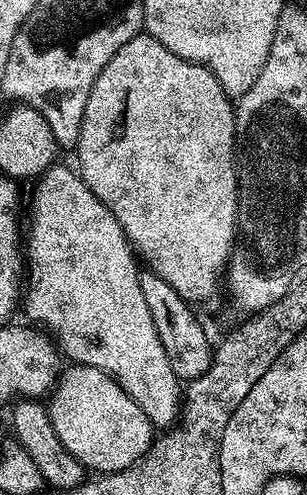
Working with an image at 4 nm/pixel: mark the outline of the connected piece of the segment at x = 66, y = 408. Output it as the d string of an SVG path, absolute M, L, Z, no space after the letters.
M73 364L66 372L64 369L58 375L57 383L54 384L49 399L47 407L56 439L90 473L104 474L123 470L134 464L154 442L155 429L147 418L147 414L139 410L137 403L126 394L123 386L119 386L119 382L103 374L103 370L95 370L95 366Z

